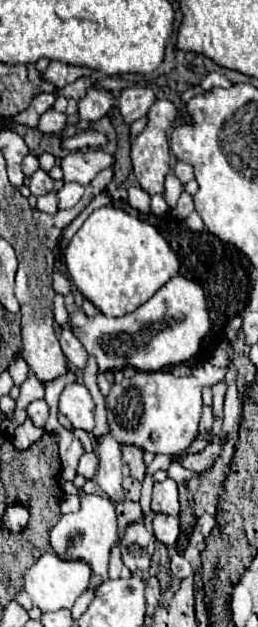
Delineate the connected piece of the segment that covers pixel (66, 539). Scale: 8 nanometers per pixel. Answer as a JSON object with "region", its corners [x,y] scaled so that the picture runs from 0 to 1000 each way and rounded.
{"region":[[[322,789],[314,812],[298,818],[244,821],[229,834],[198,844],[198,879],[229,892],[329,892],[329,898],[345,898],[353,904],[345,943],[360,943],[384,930],[415,923],[422,882],[446,863],[453,863],[453,825],[438,802],[384,789]]]}

